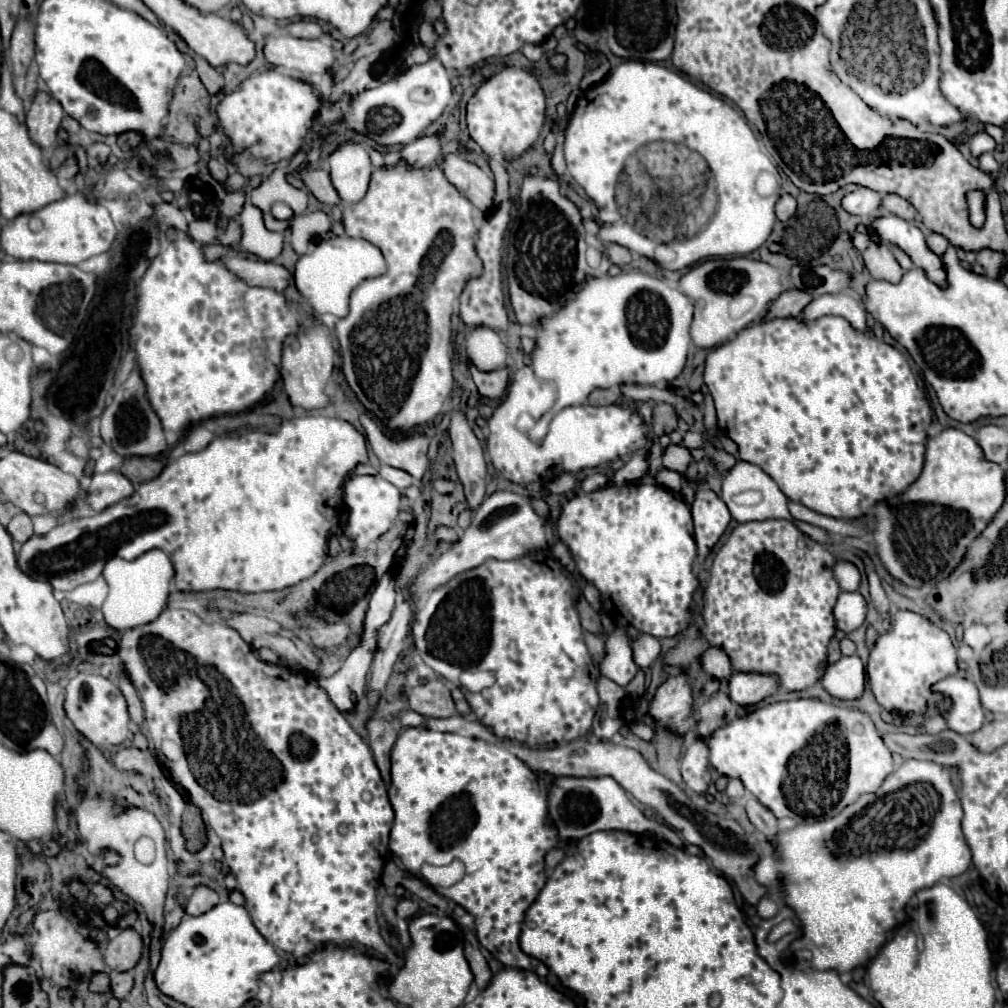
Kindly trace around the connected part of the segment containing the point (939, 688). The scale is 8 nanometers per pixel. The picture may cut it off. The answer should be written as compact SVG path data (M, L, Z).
M950 675L932 685L932 693L940 693L944 697L950 697L952 701L944 717L948 729L960 735L970 735L982 727L984 711L980 705L978 689L972 679L962 675Z

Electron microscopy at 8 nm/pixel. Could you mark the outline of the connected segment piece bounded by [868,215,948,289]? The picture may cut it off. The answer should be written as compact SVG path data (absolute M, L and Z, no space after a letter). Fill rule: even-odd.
M878 215L870 221L868 227L880 239L888 241L890 245L898 245L900 249L904 249L908 253L908 257L912 259L912 263L916 267L920 267L932 283L936 283L942 289L948 287L942 257L936 255L926 245L926 239L924 239L922 231L914 223L898 219L894 215Z

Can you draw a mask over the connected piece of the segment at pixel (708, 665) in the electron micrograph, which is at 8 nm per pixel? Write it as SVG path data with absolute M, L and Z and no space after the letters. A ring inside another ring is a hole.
M708 647L702 653L700 663L702 663L702 671L708 673L708 675L712 675L714 679L728 679L732 675L732 671L730 671L730 659L726 659L726 653L722 649Z

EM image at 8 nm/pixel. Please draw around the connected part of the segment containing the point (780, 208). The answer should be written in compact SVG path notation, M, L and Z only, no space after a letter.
M784 193L778 199L778 203L776 203L776 215L778 215L778 219L786 221L786 219L790 219L790 215L794 215L794 211L796 211L796 199L792 195Z

